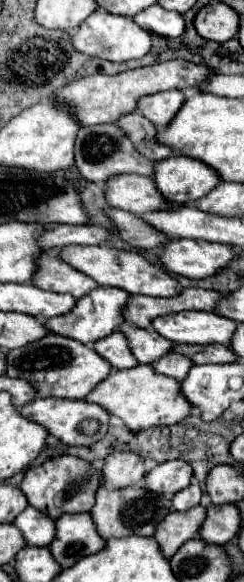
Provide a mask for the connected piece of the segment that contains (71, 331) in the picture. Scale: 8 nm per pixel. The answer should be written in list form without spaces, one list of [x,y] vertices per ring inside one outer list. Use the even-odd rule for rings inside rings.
[[[95,288],[89,294],[85,294],[83,298],[79,298],[75,302],[75,308],[67,314],[55,316],[45,320],[45,328],[51,334],[61,334],[67,338],[73,338],[81,344],[91,344],[97,342],[99,338],[105,338],[107,334],[115,332],[117,326],[123,322],[123,316],[119,314],[119,310],[123,310],[123,302],[127,302],[129,294],[123,294],[121,290],[111,290],[111,288]]]

